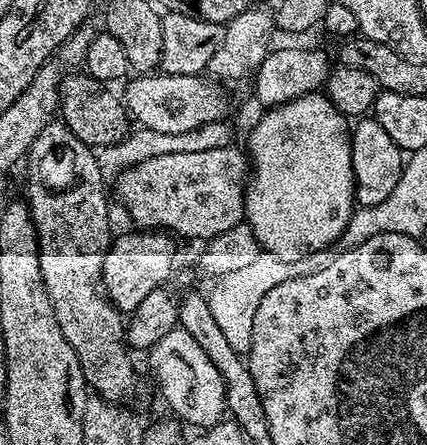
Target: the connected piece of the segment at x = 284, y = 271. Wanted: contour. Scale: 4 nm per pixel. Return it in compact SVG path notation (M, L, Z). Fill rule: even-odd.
M262 251L250 265L244 266L240 271L231 271L216 278L212 282L213 290L207 293L207 300L211 307L211 315L215 315L215 323L219 323L219 331L223 331L223 335L233 348L248 350L255 323L255 311L259 303L263 303L263 295L267 295L271 287L292 277L299 277L303 273L314 273L317 269L323 268L330 259L330 254L325 251L310 253L301 261L284 261L279 259L279 255Z

